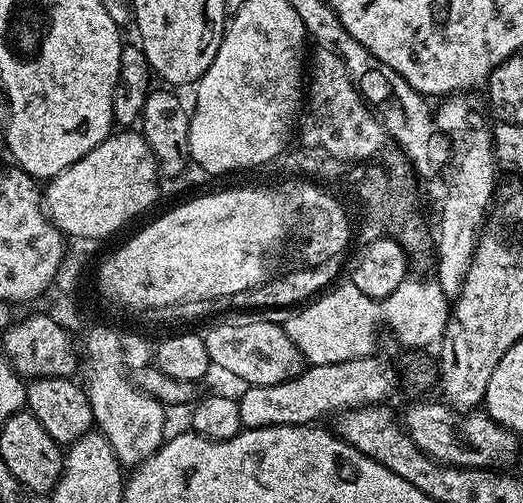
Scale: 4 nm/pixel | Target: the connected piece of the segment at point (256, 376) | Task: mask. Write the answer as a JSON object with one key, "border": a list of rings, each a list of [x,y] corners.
{"border":[[[254,318],[251,322],[222,322],[210,331],[205,331],[206,347],[211,363],[222,370],[227,370],[234,378],[239,378],[246,386],[280,384],[294,377],[303,369],[302,353],[292,344],[286,335],[285,325],[265,322]]]}

